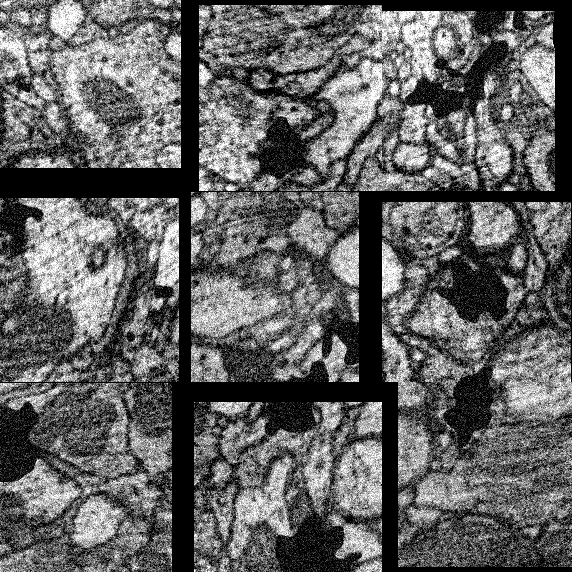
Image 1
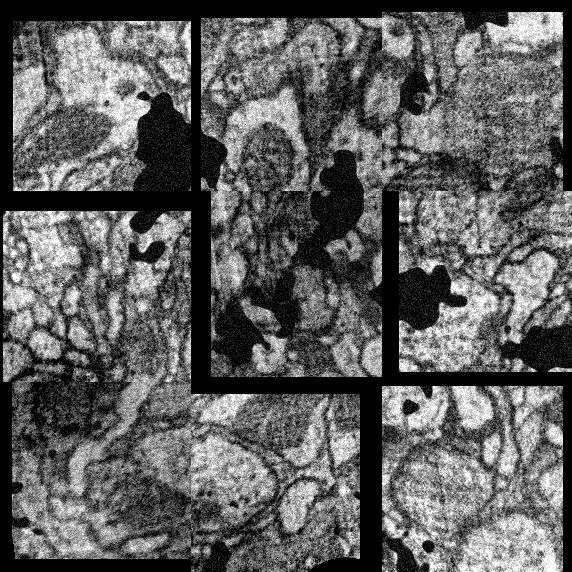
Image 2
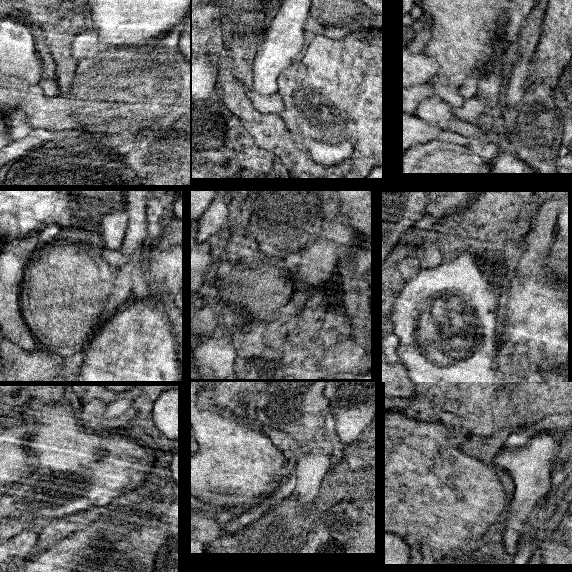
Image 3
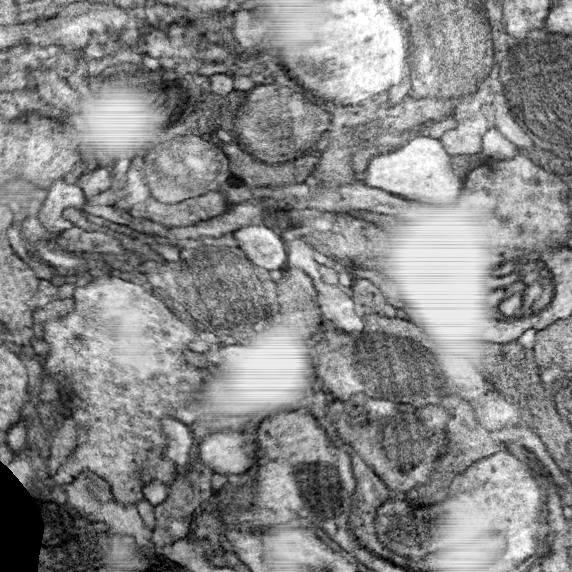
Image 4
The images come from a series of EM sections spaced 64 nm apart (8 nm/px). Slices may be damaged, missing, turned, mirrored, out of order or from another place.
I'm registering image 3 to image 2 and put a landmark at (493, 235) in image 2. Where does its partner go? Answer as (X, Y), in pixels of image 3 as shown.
(490, 415)

